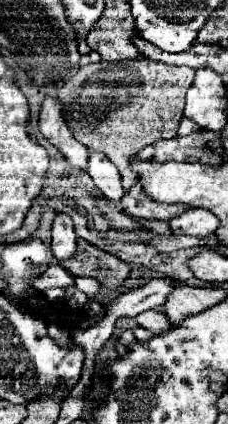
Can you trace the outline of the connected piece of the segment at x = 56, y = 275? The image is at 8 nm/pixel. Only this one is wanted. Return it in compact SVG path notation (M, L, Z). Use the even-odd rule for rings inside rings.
M51 265L43 273L43 277L37 279L37 285L33 285L33 287L39 287L41 291L45 291L45 289L51 289L51 287L67 289L71 285L75 285L75 277L69 271L65 271L61 265Z

